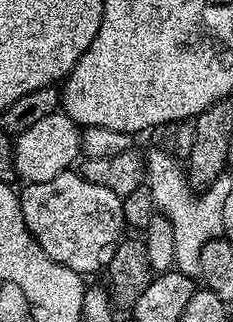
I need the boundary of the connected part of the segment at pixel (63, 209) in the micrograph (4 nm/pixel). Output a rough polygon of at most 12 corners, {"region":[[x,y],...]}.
{"region":[[77,170],[21,188],[28,233],[89,277],[123,238],[123,196]]}

